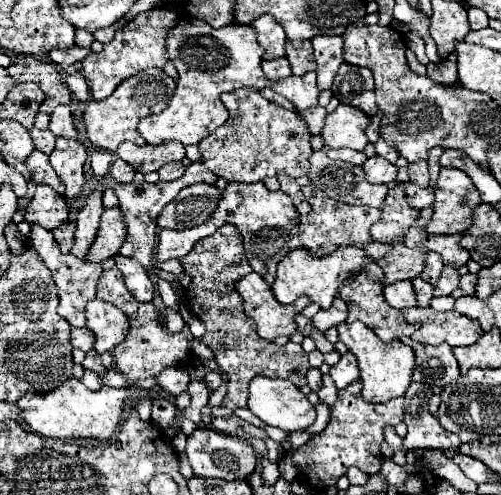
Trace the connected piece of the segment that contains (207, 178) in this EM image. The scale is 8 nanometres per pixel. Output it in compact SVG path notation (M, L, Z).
M193 162L193 164L187 166L185 174L181 178L173 180L173 182L115 184L113 190L119 198L119 206L123 210L125 224L127 224L127 238L125 238L119 252L127 258L133 258L133 260L141 262L141 266L145 266L147 270L153 270L155 268L155 246L157 246L157 214L161 214L161 210L167 206L167 202L173 200L185 186L191 186L191 184L197 184L197 182L215 184L215 180L219 180L219 178L203 162Z

